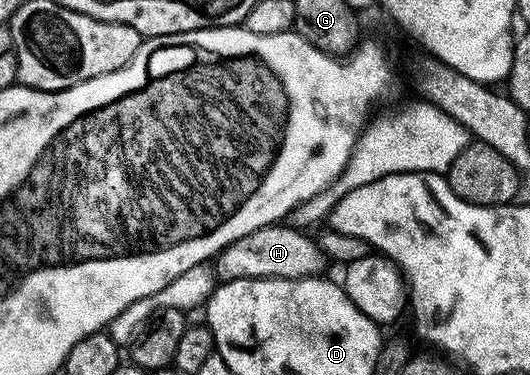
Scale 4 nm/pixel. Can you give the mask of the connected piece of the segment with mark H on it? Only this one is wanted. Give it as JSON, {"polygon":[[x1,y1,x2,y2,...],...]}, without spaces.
{"polygon":[[284,224,259,228,221,251,215,260,216,275,221,282,234,282,240,278,316,278,324,275,327,257,321,250,320,241,313,239,312,242,309,236]]}

